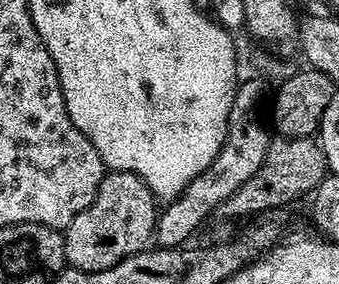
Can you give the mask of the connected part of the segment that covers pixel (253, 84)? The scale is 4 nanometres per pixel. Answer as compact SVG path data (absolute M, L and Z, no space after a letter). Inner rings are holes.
M252 78L249 82L241 81L236 91L236 100L232 105L230 112L230 120L228 121L228 134L224 138L222 148L218 152L218 156L214 156L211 164L201 172L197 178L190 180L190 184L182 191L173 202L167 203L159 211L156 219L156 233L154 242L160 248L180 248L185 245L184 242L212 213L219 211L223 207L226 200L230 200L230 196L234 196L234 192L238 192L238 188L242 188L242 184L246 184L246 180L250 180L250 176L254 176L254 172L258 172L258 168L262 168L262 160L266 160L266 152L270 141L270 126L266 121L266 103L270 98L270 90L268 94L268 86L258 79Z

